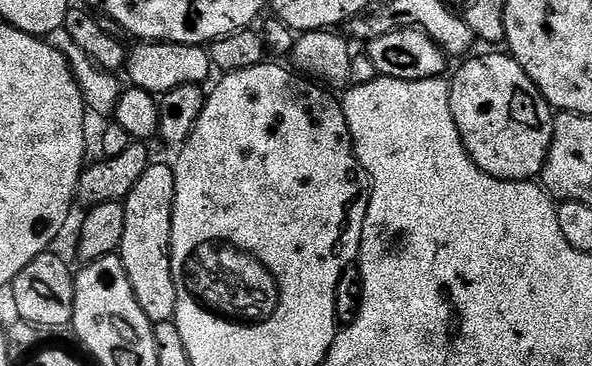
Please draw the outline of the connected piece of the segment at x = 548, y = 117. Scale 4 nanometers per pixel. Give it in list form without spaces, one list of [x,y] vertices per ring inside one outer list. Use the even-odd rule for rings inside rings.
[[[490,50],[487,56],[471,55],[466,65],[450,80],[450,101],[456,126],[460,130],[462,145],[468,150],[472,162],[497,180],[528,180],[541,177],[548,150],[552,146],[555,109],[542,97],[540,90],[524,74],[513,56],[502,50]]]

